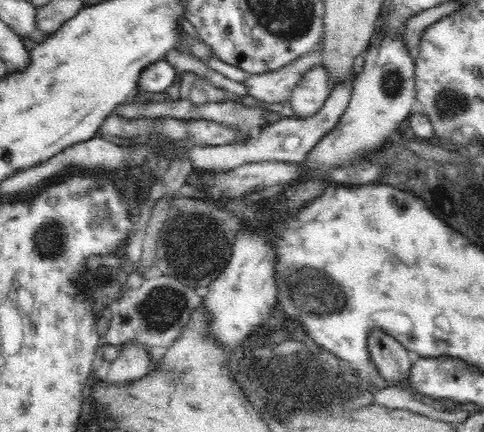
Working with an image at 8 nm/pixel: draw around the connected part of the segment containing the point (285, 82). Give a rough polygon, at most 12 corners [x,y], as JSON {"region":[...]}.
{"region":[[315,46],[275,71],[251,74],[243,84],[259,101],[281,103],[315,65]]}

